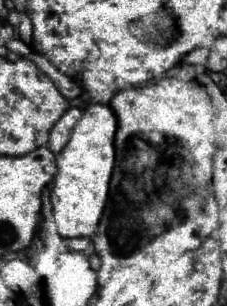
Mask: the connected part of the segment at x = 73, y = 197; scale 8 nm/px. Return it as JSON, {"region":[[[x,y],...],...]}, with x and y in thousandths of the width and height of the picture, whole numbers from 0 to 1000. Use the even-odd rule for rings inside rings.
{"region":[[[396,340],[308,438],[300,471],[256,503],[247,536],[256,562],[229,601],[229,686],[238,725],[282,778],[344,771],[414,771],[432,719],[449,706],[467,647],[476,647],[476,595],[502,536],[502,451],[511,386],[476,340]]]}

